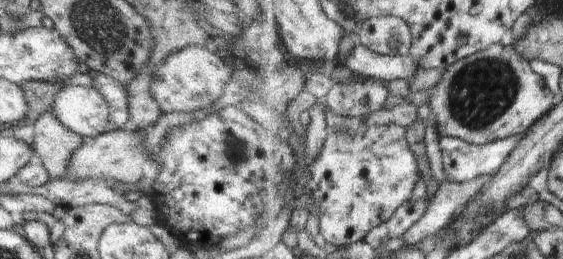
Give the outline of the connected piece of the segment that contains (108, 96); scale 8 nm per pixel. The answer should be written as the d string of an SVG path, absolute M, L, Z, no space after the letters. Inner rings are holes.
M90 71L87 74L94 80L93 88L107 102L110 130L127 128L129 125L129 110L127 92L125 92L126 86L99 72Z

